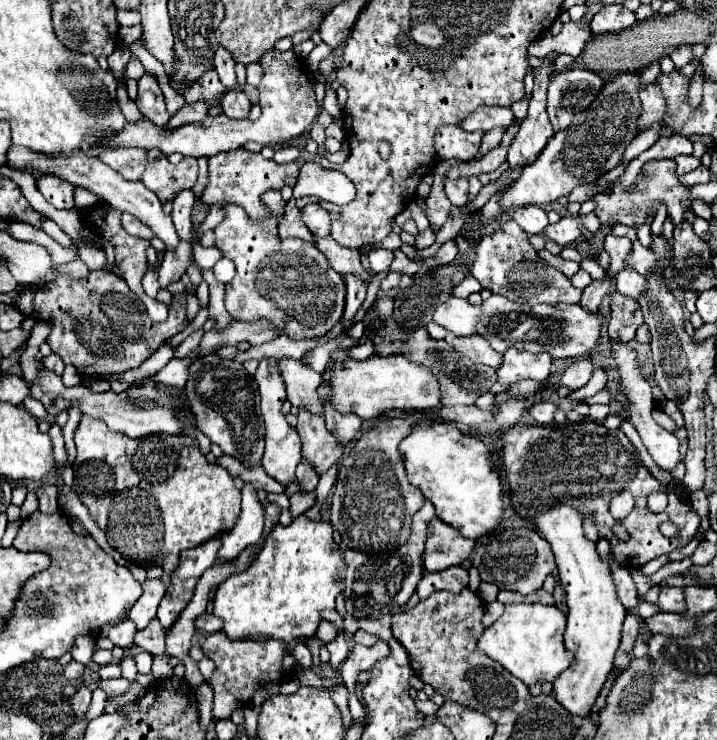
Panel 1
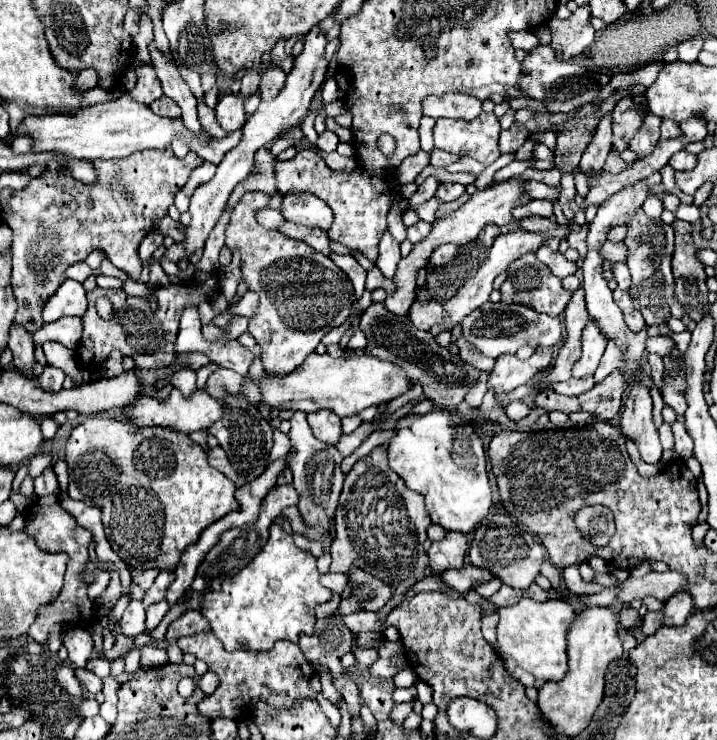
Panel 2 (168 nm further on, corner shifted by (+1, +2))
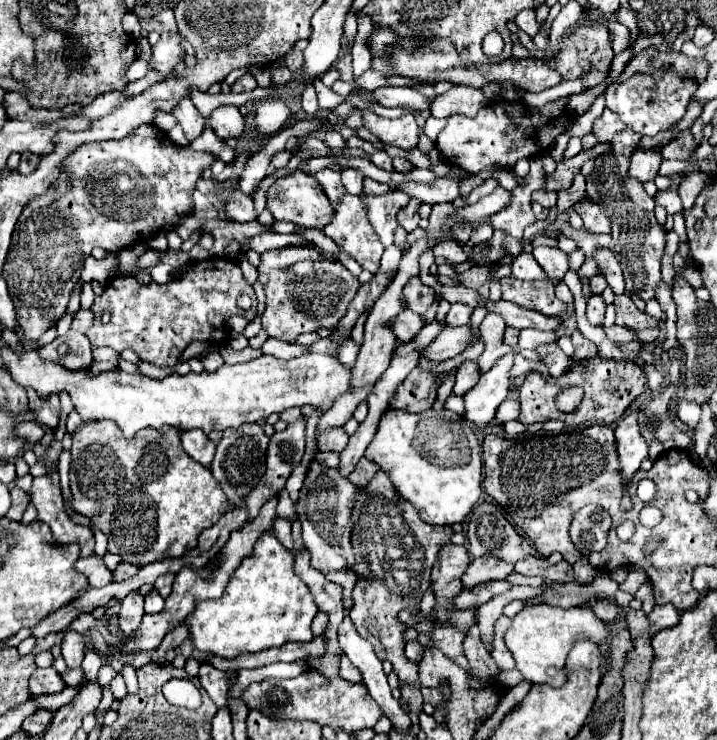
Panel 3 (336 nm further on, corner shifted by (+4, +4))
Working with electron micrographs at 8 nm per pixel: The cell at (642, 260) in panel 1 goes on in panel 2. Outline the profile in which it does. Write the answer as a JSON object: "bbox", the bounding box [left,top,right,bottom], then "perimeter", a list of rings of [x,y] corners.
{"bbox":[601,242,629,262],"perimeter":[[[605,242],[603,246],[601,246],[601,256],[605,258],[605,260],[609,260],[609,262],[625,262],[625,256],[629,254],[629,248],[625,248],[625,244],[623,242]]]}

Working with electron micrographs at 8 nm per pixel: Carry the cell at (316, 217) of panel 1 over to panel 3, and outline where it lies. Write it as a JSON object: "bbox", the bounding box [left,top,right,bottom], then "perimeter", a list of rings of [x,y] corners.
{"bbox":[266,168,334,229],"perimeter":[[[300,168],[292,170],[278,190],[272,188],[266,192],[266,208],[272,212],[274,220],[292,222],[305,228],[323,229],[326,224],[330,224],[330,218],[334,218],[334,208],[330,206],[324,190],[318,186],[318,180]]]}

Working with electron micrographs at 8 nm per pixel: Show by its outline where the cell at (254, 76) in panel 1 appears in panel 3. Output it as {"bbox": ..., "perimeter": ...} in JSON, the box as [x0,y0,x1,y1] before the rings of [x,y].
{"bbox":[232,74,256,92],"perimeter":[[[246,74],[246,76],[242,76],[242,78],[238,78],[234,84],[232,84],[232,92],[250,92],[250,90],[254,90],[256,88],[256,80],[254,80],[254,76],[252,74]]]}

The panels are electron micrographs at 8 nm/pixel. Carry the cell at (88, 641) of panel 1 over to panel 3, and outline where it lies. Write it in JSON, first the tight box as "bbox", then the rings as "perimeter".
{"bbox":[62,630,86,668],"perimeter":[[[68,630],[64,640],[62,640],[62,656],[68,664],[68,668],[80,668],[84,660],[84,646],[86,638],[74,630]]]}

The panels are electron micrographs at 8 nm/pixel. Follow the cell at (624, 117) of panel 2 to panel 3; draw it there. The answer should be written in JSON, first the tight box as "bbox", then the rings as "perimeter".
{"bbox":[592,108,626,142],"perimeter":[[[604,108],[604,114],[600,118],[594,120],[594,128],[592,134],[596,136],[596,140],[602,142],[610,142],[614,138],[616,132],[622,132],[626,128],[626,124],[618,118],[618,114],[614,114],[612,110]]]}

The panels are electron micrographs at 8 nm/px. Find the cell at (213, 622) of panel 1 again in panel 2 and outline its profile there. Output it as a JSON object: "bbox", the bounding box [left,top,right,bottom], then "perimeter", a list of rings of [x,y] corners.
{"bbox":[167,610,209,640],"perimeter":[[[187,610],[183,616],[179,616],[167,630],[167,640],[173,638],[181,638],[181,636],[191,636],[191,634],[199,634],[199,632],[207,632],[209,630],[209,620],[205,620],[205,616],[201,616],[199,610]]]}

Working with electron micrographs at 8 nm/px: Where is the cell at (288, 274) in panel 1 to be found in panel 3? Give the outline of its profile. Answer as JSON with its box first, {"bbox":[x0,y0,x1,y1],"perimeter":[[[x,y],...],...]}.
{"bbox":[258,246,360,342],"perimeter":[[[300,246],[264,252],[258,266],[258,282],[262,282],[266,290],[262,328],[270,334],[270,338],[284,342],[292,342],[300,334],[314,332],[320,326],[332,328],[342,318],[360,286],[358,278],[340,262],[324,260],[314,250]]]}

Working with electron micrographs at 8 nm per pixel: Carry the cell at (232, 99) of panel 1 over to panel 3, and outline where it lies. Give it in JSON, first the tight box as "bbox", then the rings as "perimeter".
{"bbox":[208,106,244,140],"perimeter":[[[220,106],[216,108],[210,118],[208,118],[208,126],[216,132],[216,136],[220,140],[228,140],[228,138],[240,138],[244,132],[244,116],[240,114],[240,110],[236,106]]]}

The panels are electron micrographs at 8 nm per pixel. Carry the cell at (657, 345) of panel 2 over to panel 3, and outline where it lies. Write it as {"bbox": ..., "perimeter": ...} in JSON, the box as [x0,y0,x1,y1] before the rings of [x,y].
{"bbox":[678,400,700,428],"perimeter":[[[682,400],[680,402],[680,408],[678,408],[678,416],[680,420],[690,426],[690,428],[696,428],[698,422],[700,422],[700,406],[696,402],[686,402]]]}

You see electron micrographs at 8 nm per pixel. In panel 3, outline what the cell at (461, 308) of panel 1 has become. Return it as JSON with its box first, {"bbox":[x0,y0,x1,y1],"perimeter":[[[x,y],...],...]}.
{"bbox":[390,310,422,342],"perimeter":[[[402,310],[396,318],[392,318],[390,328],[394,330],[394,336],[402,342],[408,342],[412,336],[416,336],[422,328],[422,316],[414,314],[412,310]]]}

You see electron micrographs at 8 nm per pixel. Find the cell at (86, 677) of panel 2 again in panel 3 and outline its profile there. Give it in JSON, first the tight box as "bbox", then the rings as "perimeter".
{"bbox":[60,670,84,688],"perimeter":[[[66,670],[60,674],[62,680],[66,682],[66,686],[74,686],[74,688],[82,688],[84,682],[84,672],[82,670]]]}

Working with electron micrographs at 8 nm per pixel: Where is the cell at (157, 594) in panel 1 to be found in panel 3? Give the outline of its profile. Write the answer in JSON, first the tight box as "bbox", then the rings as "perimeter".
{"bbox":[154,572,174,598],"perimeter":[[[172,572],[158,576],[158,580],[154,582],[154,586],[156,586],[156,590],[160,592],[162,598],[166,598],[172,592],[172,582],[174,582],[174,574]]]}

